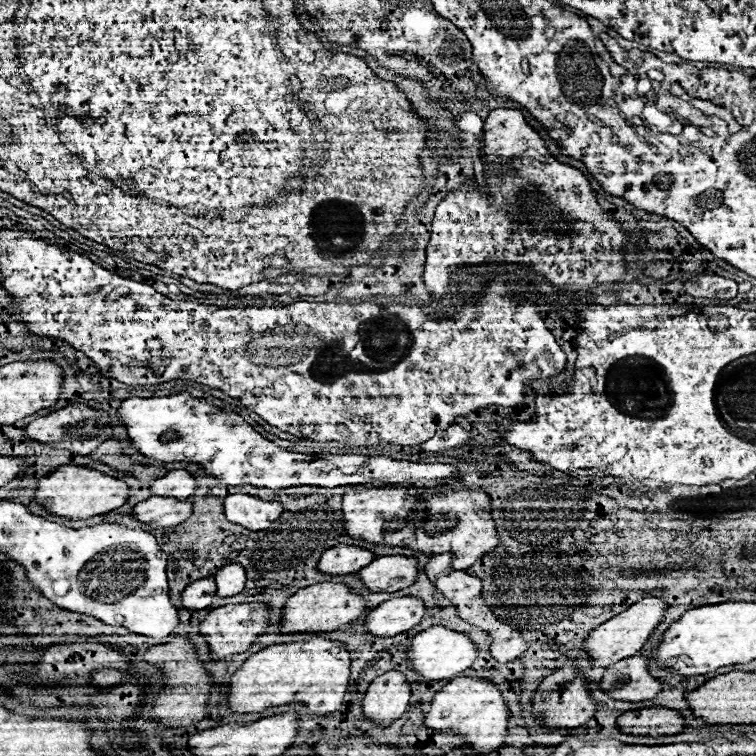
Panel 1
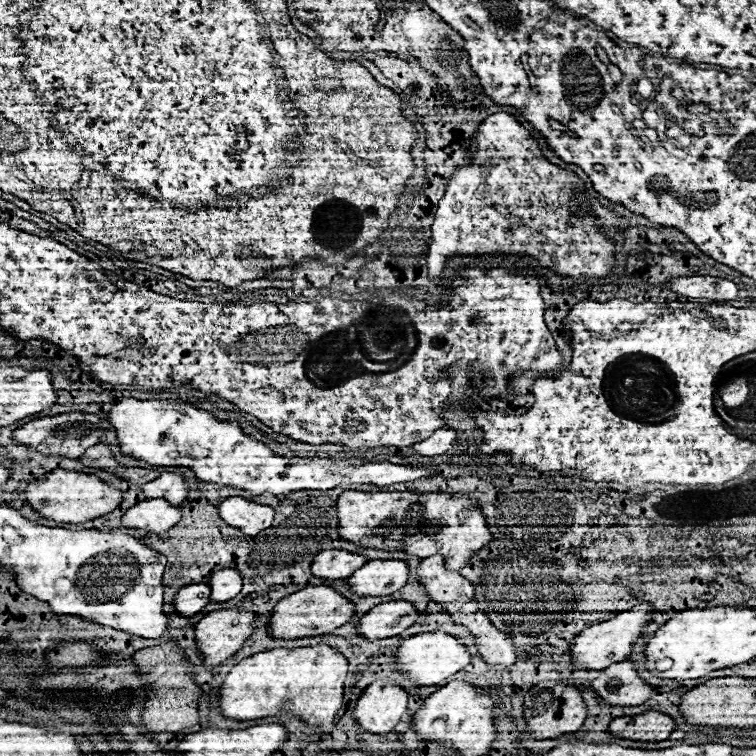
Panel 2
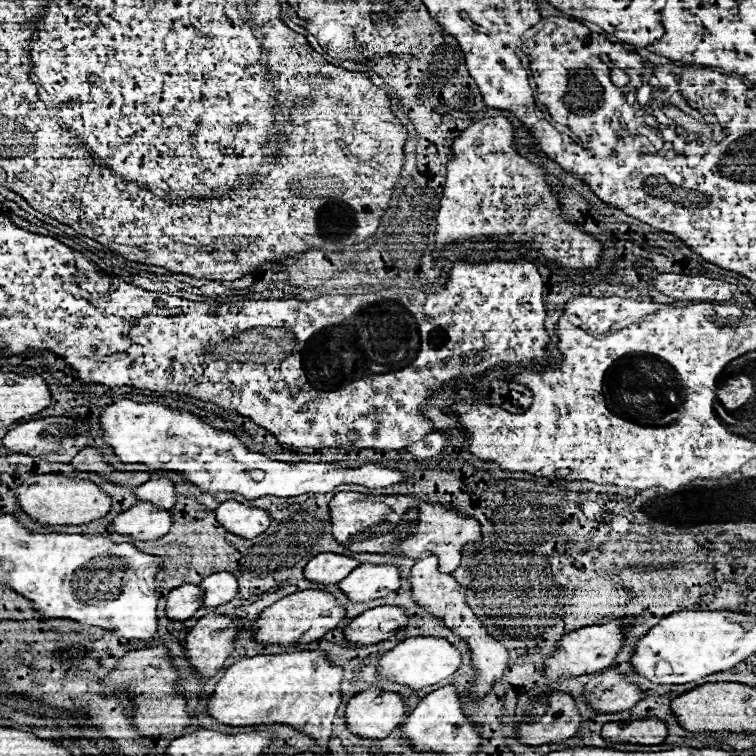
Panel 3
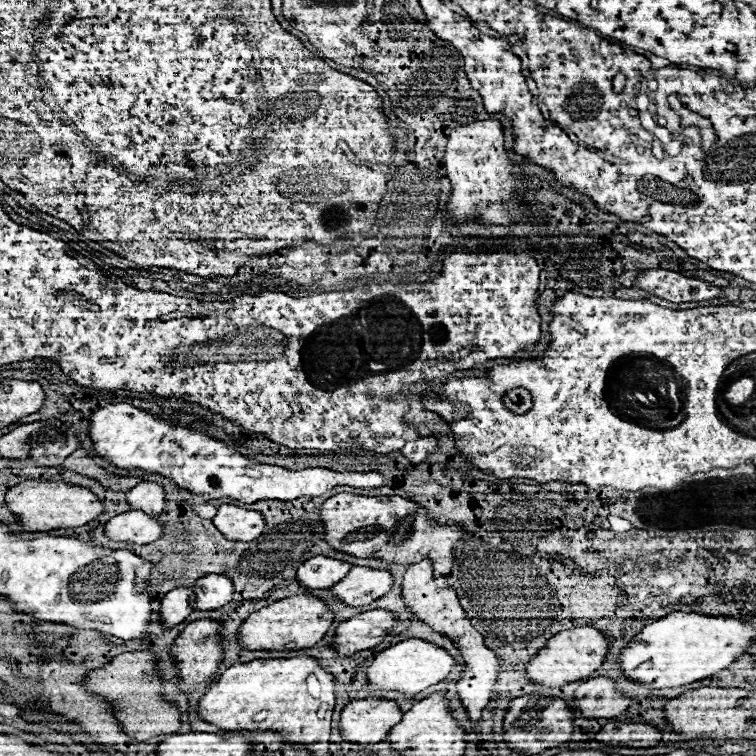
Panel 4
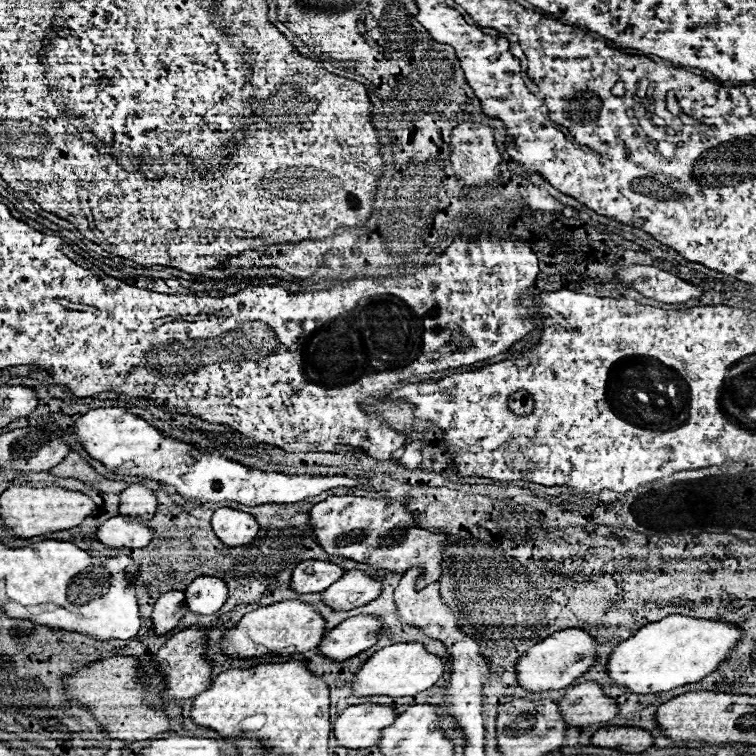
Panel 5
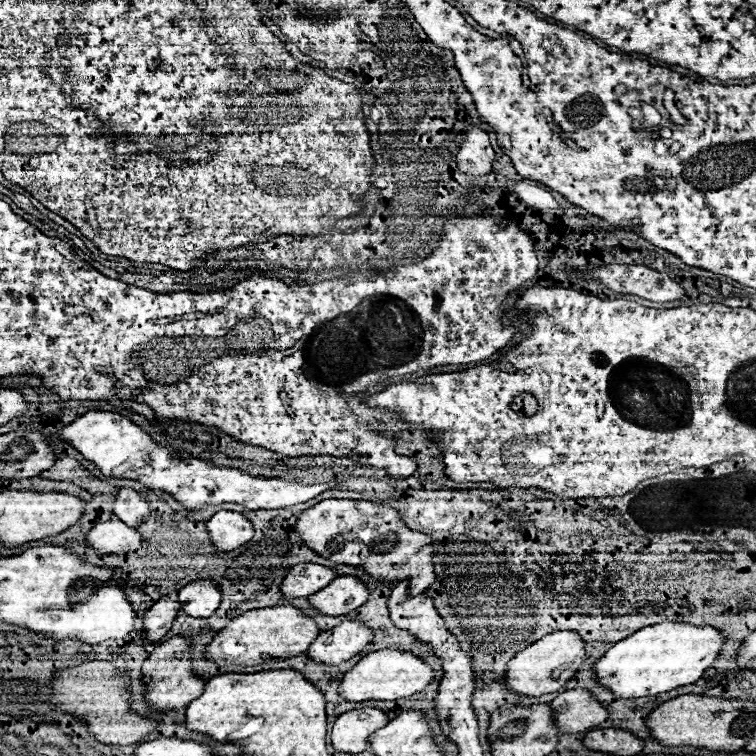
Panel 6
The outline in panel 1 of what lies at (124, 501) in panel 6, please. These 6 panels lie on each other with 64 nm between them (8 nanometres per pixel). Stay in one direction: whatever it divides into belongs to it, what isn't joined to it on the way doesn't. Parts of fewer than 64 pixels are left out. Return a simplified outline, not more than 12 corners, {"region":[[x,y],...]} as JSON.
{"region":[[172,470],[150,484],[152,496],[190,498],[196,476]]}

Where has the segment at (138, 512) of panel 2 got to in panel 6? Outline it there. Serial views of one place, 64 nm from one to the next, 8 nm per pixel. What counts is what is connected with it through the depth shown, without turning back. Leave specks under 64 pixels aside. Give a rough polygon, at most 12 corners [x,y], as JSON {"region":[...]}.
{"region":[[114,518],[96,524],[86,542],[98,554],[126,554],[142,534]]}

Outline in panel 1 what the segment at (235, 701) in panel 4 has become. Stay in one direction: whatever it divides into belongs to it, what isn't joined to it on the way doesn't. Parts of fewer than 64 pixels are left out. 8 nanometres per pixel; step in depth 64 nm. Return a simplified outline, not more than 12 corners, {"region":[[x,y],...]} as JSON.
{"region":[[342,642],[272,644],[230,678],[252,714],[306,704],[336,712],[350,680]]}

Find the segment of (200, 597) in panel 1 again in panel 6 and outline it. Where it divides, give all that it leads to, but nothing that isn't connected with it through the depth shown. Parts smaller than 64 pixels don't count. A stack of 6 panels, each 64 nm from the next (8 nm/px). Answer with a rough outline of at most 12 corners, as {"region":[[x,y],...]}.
{"region":[[162,596],[144,616],[148,642],[162,640],[172,628],[180,602]]}

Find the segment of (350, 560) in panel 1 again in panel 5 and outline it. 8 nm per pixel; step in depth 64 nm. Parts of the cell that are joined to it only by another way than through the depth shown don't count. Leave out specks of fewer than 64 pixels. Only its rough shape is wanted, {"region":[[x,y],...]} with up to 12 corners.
{"region":[[324,560],[294,568],[292,588],[322,592],[344,576],[344,568]]}

